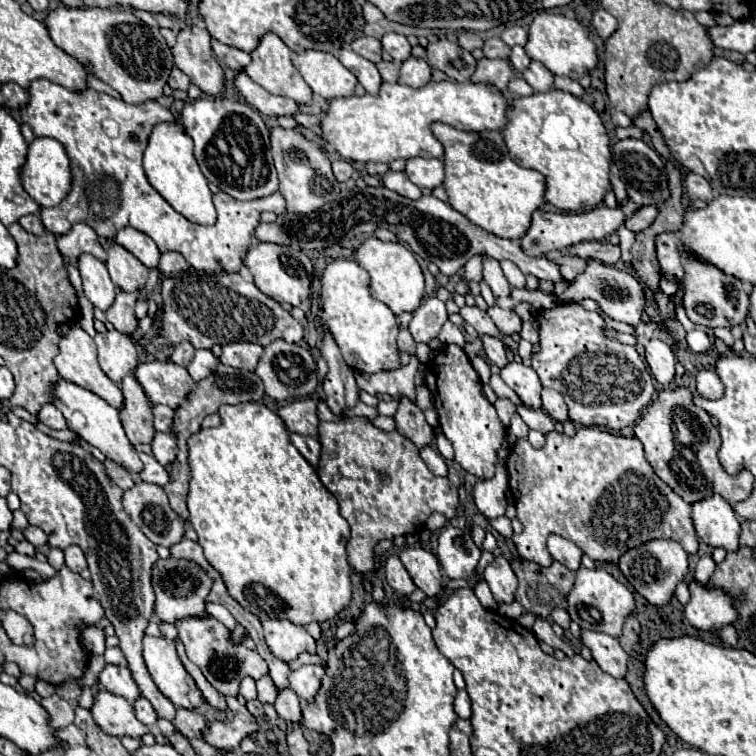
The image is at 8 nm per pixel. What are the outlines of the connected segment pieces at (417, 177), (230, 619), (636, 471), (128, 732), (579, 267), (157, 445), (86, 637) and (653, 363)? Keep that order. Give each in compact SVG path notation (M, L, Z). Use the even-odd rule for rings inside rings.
M410 158L406 160L406 176L420 188L436 188L444 180L444 166L440 158Z
M206 603L206 611L217 620L220 620L220 622L222 622L229 630L234 629L236 625L234 616L221 604Z
M580 426L574 436L566 436L564 432L556 430L548 432L544 448L534 448L526 438L518 438L506 460L506 470L516 502L516 518L524 526L522 534L514 534L512 540L524 560L532 560L542 566L551 564L552 556L546 550L546 538L550 534L572 540L594 562L618 564L624 552L656 538L676 540L688 554L698 552L698 536L690 520L690 504L654 474L644 458L642 442L636 436L626 438L620 434L610 434L604 428Z
M98 690L94 694L94 704L90 708L92 718L96 726L110 736L132 736L132 738L142 738L148 728L138 722L134 716L134 708L128 700L122 696L114 696L108 690Z
M560 250L560 252L548 252L546 258L552 260L552 262L556 262L556 264L560 266L562 276L566 276L568 280L574 280L574 278L576 278L578 274L582 274L584 268L586 268L586 262L584 262L582 258L568 258L568 256L564 254L564 250Z
M156 432L154 440L152 440L152 454L162 466L170 464L170 460L174 460L174 456L176 456L174 436L168 432Z
M90 626L82 632L82 646L84 650L90 654L90 656L98 656L98 654L104 654L104 632Z
M650 340L646 344L646 362L654 374L654 378L660 384L670 384L674 380L674 364L676 364L676 354L672 348L662 342L662 340Z

